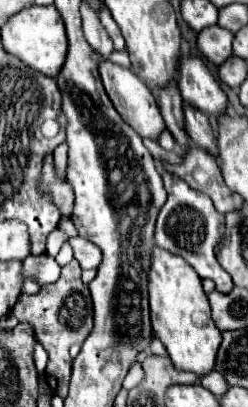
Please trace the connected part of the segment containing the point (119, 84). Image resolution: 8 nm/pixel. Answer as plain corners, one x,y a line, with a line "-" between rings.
100,60
100,66
98,66
98,72
100,72
100,78
102,78
102,84
106,88
106,94
108,98
112,100
114,108
118,110
118,114
122,116
122,120
126,124
130,124
142,138
152,138
156,140
158,134
166,128
162,116
160,116
160,110
158,110
158,104
156,104
156,98
152,96
150,88
128,68
122,68
118,64
112,64
112,62
106,62
106,60

